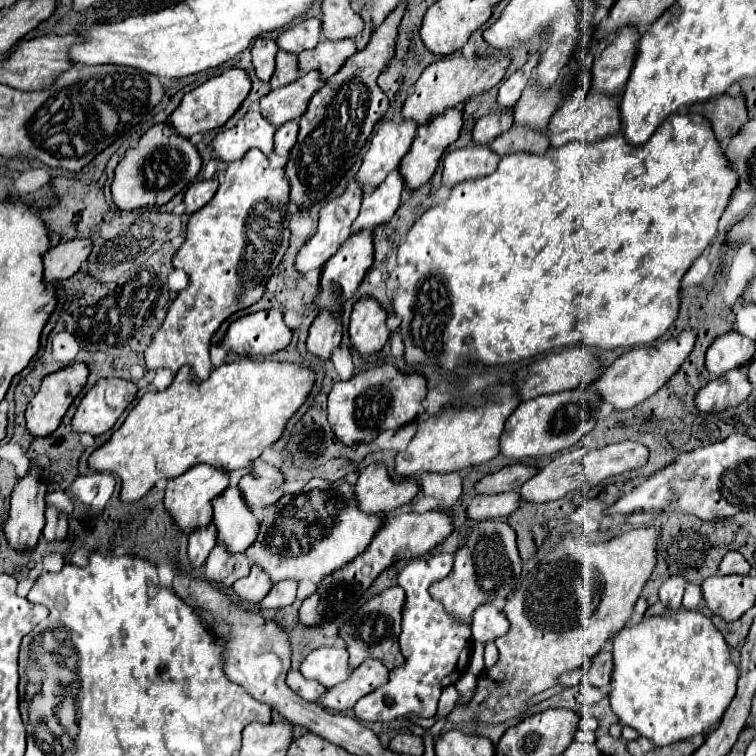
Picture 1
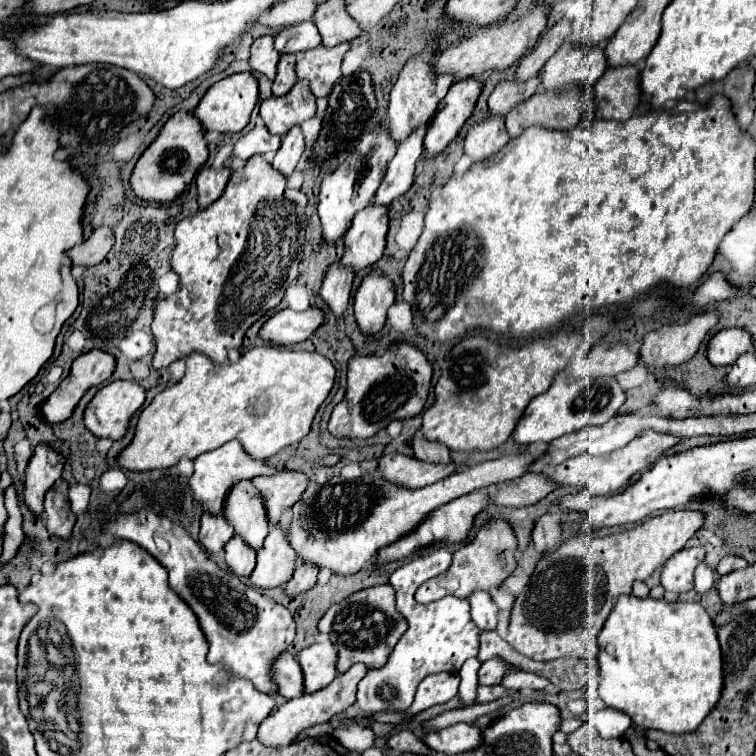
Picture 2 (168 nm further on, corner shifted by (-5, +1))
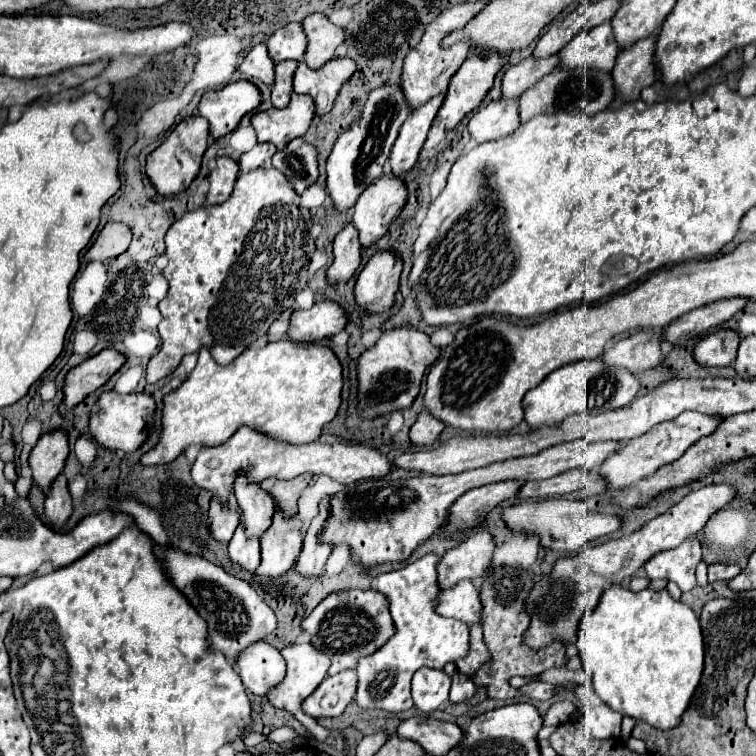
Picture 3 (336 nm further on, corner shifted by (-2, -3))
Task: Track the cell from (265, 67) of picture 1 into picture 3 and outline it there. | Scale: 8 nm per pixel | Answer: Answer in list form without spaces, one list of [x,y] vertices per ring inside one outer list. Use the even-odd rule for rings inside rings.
[[[255,44],[251,48],[251,52],[245,56],[245,60],[241,62],[239,70],[247,76],[247,78],[255,78],[261,80],[263,84],[273,84],[273,60],[267,54],[267,46],[265,44]]]

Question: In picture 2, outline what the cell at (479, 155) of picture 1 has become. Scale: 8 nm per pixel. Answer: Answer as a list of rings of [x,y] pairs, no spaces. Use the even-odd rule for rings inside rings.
[[[488,116],[468,130],[464,140],[464,154],[470,158],[470,162],[478,164],[496,156],[496,152],[500,152],[508,140],[510,136],[504,128],[504,118]]]

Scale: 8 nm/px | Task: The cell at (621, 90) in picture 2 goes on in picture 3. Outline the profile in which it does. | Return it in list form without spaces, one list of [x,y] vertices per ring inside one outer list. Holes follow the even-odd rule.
[[[649,36],[623,48],[617,56],[611,76],[615,80],[617,94],[627,94],[629,102],[639,98],[641,88],[655,82],[657,68],[653,68],[653,48],[655,36]]]

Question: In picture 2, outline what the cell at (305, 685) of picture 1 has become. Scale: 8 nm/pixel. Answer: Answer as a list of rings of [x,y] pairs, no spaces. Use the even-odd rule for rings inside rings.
[[[284,652],[274,664],[274,680],[280,686],[280,694],[284,698],[298,698],[304,694],[304,674],[300,664],[296,664],[294,656]]]

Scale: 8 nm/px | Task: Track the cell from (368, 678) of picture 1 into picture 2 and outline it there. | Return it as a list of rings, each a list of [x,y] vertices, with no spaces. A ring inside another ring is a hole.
[[[354,664],[348,672],[344,674],[338,674],[336,680],[332,680],[332,684],[328,684],[326,688],[318,690],[318,692],[312,692],[312,694],[304,694],[300,698],[294,698],[294,700],[288,700],[286,704],[282,704],[276,712],[272,712],[258,728],[258,736],[256,740],[260,740],[260,744],[268,746],[268,748],[282,748],[282,746],[288,746],[294,742],[294,738],[306,730],[306,728],[312,728],[314,724],[322,724],[322,722],[328,722],[334,714],[340,714],[344,712],[346,708],[350,708],[354,704],[354,698],[356,698],[356,686],[358,682],[368,674],[368,666],[366,664]]]

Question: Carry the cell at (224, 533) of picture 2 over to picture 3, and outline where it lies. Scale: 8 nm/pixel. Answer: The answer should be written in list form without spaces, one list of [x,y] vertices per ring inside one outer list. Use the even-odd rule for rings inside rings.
[[[217,498],[211,500],[211,508],[209,508],[209,522],[211,522],[211,532],[217,540],[221,542],[229,542],[235,528],[239,526],[239,508],[231,510],[229,506],[223,506]]]

